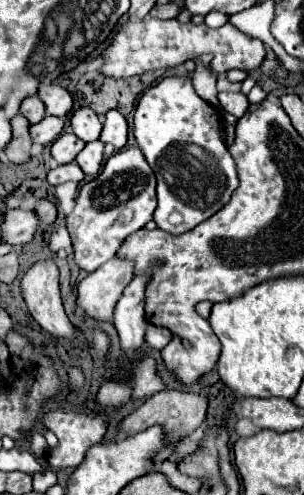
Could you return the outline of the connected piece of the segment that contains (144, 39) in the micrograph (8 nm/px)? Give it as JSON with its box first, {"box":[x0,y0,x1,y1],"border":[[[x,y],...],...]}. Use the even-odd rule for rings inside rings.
{"box":[101,16,265,109],"border":[[[147,16],[137,22],[127,22],[127,28],[117,32],[111,46],[105,50],[105,64],[103,64],[101,72],[105,76],[125,78],[125,76],[143,74],[143,72],[149,72],[155,68],[177,66],[177,64],[183,64],[187,58],[197,62],[192,81],[195,91],[205,101],[220,109],[216,87],[217,74],[223,74],[231,68],[239,68],[239,70],[247,70],[247,72],[257,70],[265,58],[265,46],[261,40],[251,38],[251,36],[243,34],[241,30],[237,30],[231,22],[213,30],[213,28],[207,28],[205,24],[195,26],[191,22],[181,24],[175,18],[159,20],[159,18]],[[201,54],[213,54],[213,60],[209,62],[209,66],[199,62]]]}

